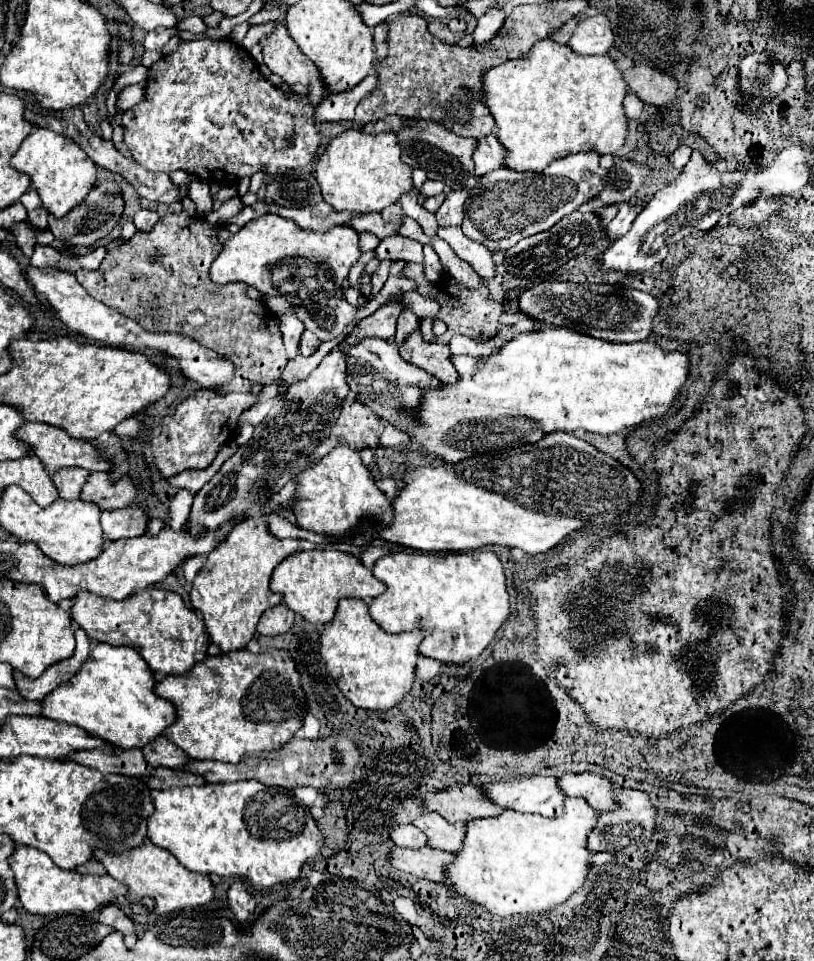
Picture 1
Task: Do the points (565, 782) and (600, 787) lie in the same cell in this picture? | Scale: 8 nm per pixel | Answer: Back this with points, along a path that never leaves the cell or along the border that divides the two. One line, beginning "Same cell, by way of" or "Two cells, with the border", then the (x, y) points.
Same cell, by way of (582, 784)

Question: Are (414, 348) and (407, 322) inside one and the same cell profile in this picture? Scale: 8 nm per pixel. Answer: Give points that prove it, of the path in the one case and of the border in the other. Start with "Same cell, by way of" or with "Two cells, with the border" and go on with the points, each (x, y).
Two cells, with the border (398, 347), (401, 347), (403, 345), (403, 342), (406, 342), (406, 339), (410, 337), (410, 335), (412, 335), (414, 331), (420, 330)

